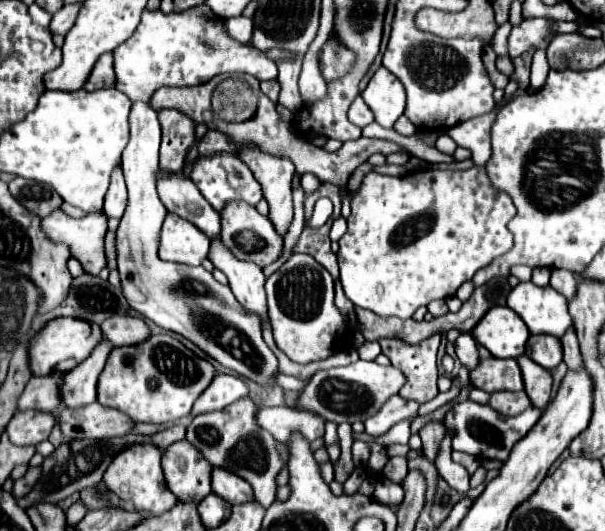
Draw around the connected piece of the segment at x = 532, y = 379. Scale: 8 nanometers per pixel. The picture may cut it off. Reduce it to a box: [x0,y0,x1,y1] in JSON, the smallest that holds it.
[517,356,551,410]

